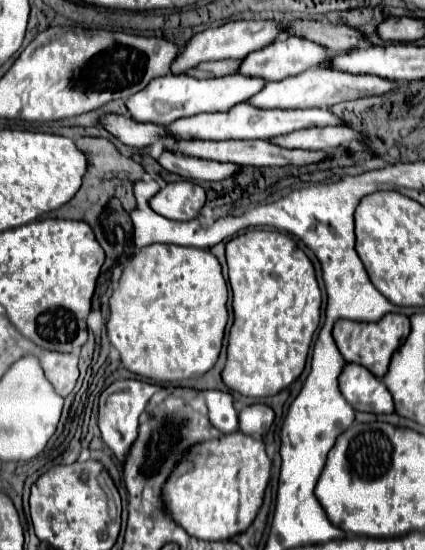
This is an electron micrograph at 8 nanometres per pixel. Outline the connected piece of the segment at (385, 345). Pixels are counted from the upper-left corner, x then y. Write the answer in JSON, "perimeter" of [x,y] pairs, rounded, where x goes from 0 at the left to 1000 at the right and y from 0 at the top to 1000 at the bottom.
{"perimeter":[[[911,569],[901,580],[882,584],[882,587],[849,587],[849,584],[816,584],[816,580],[798,580],[784,591],[784,616],[793,624],[793,635],[802,638],[807,653],[821,660],[845,660],[854,667],[864,667],[878,682],[901,685],[911,667],[915,667],[915,653],[925,645],[925,638],[948,624],[948,616],[962,609],[962,576],[958,573],[939,573],[939,569]]]}

